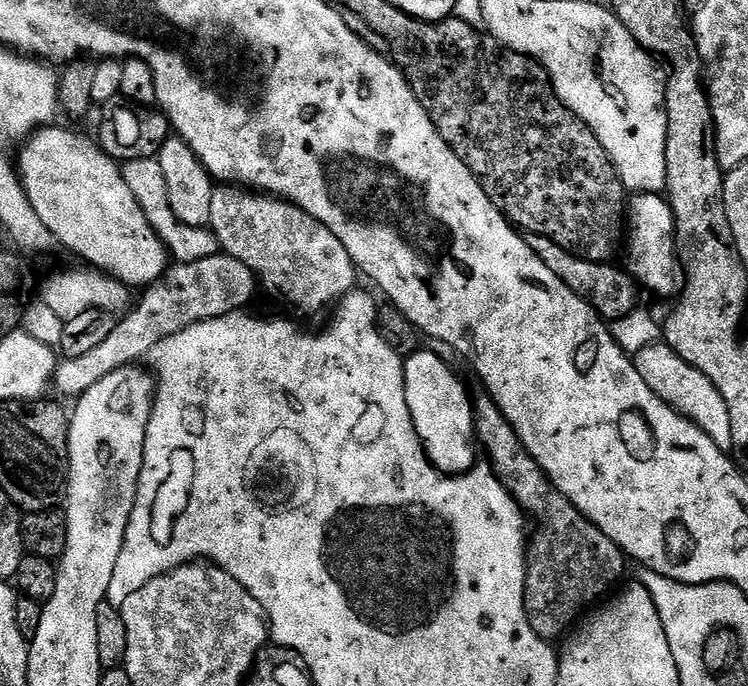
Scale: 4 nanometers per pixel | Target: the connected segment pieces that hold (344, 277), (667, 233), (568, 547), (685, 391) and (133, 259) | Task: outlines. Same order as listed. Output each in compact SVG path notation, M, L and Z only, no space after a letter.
M216 186L210 198L210 231L227 255L250 266L263 291L265 288L270 295L281 296L305 317L312 318L312 308L320 311L320 304L331 309L347 292L357 287L358 269L346 246L342 246L342 242L338 242L338 238L322 226L322 222L303 212L297 204L289 204L267 194L249 194L240 186Z
M637 192L626 204L626 256L627 271L641 289L649 288L656 296L675 297L682 288L680 258L676 255L676 223L667 199L658 192Z
M487 394L477 395L474 400L474 436L479 447L488 451L487 459L497 478L506 486L518 507L531 519L532 516L536 519L536 537L533 540L531 537L527 545L524 609L538 638L559 641L585 615L586 610L597 603L595 600L599 596L607 597L613 591L611 588L624 572L625 554L554 487L518 438L514 426L510 426L502 410L498 410Z
M663 342L651 344L634 354L636 369L638 374L642 374L642 382L650 386L662 402L666 402L675 410L679 416L684 416L690 422L694 422L718 446L723 452L731 453L732 439L730 438L730 410L726 410L726 401L722 399L722 394L702 370L690 366L668 344Z
M45 126L27 137L24 149L18 156L18 175L30 206L42 218L42 222L54 237L55 243L69 248L81 256L85 265L107 272L115 280L127 284L129 289L147 289L156 283L170 267L170 253L160 241L160 236L150 226L142 206L134 198L130 186L126 186L121 165L104 153L95 139L75 136L64 128Z

